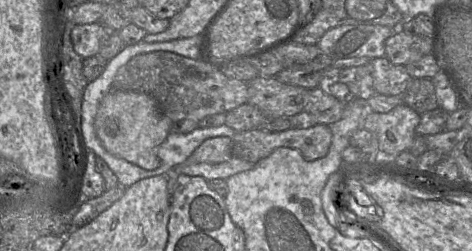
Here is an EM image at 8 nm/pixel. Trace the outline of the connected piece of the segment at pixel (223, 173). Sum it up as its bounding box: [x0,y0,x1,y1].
[173,156,254,180]

